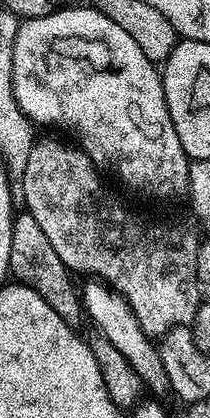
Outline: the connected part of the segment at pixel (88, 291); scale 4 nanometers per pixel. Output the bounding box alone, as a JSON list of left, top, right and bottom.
[81,280,170,396]

